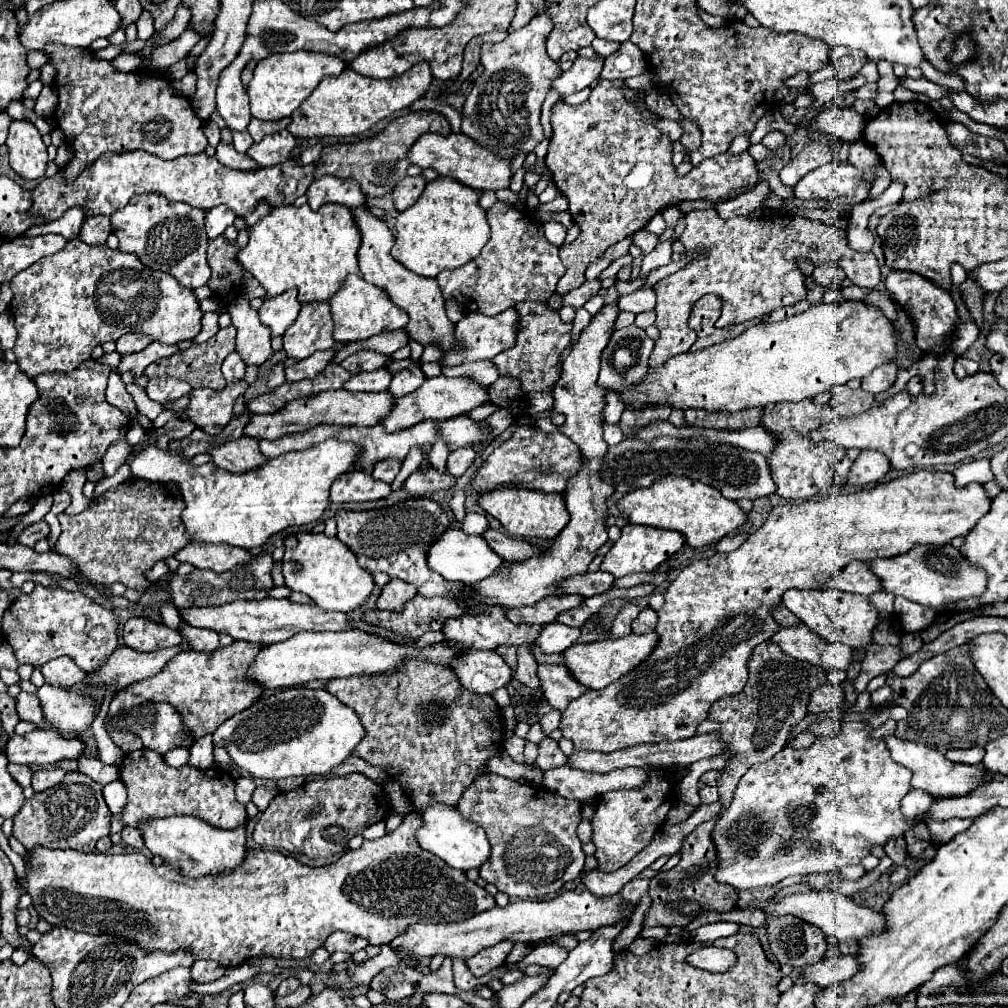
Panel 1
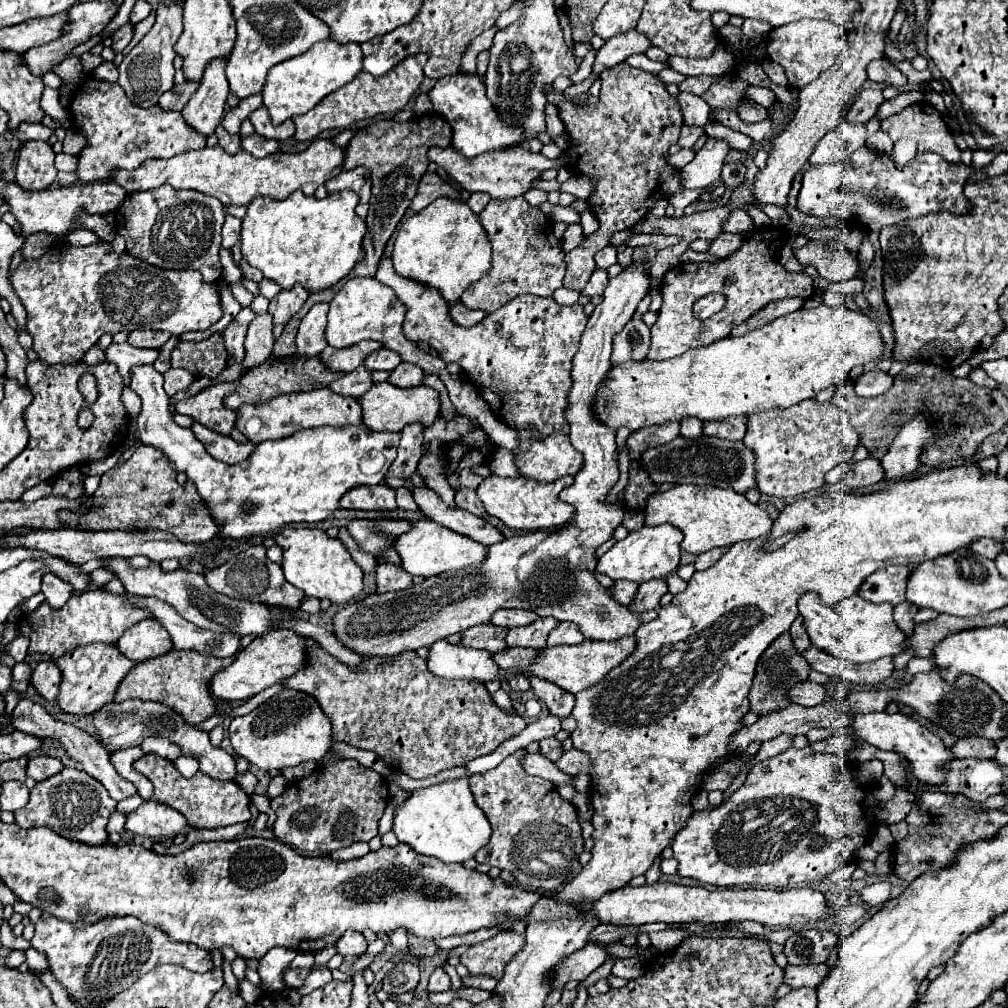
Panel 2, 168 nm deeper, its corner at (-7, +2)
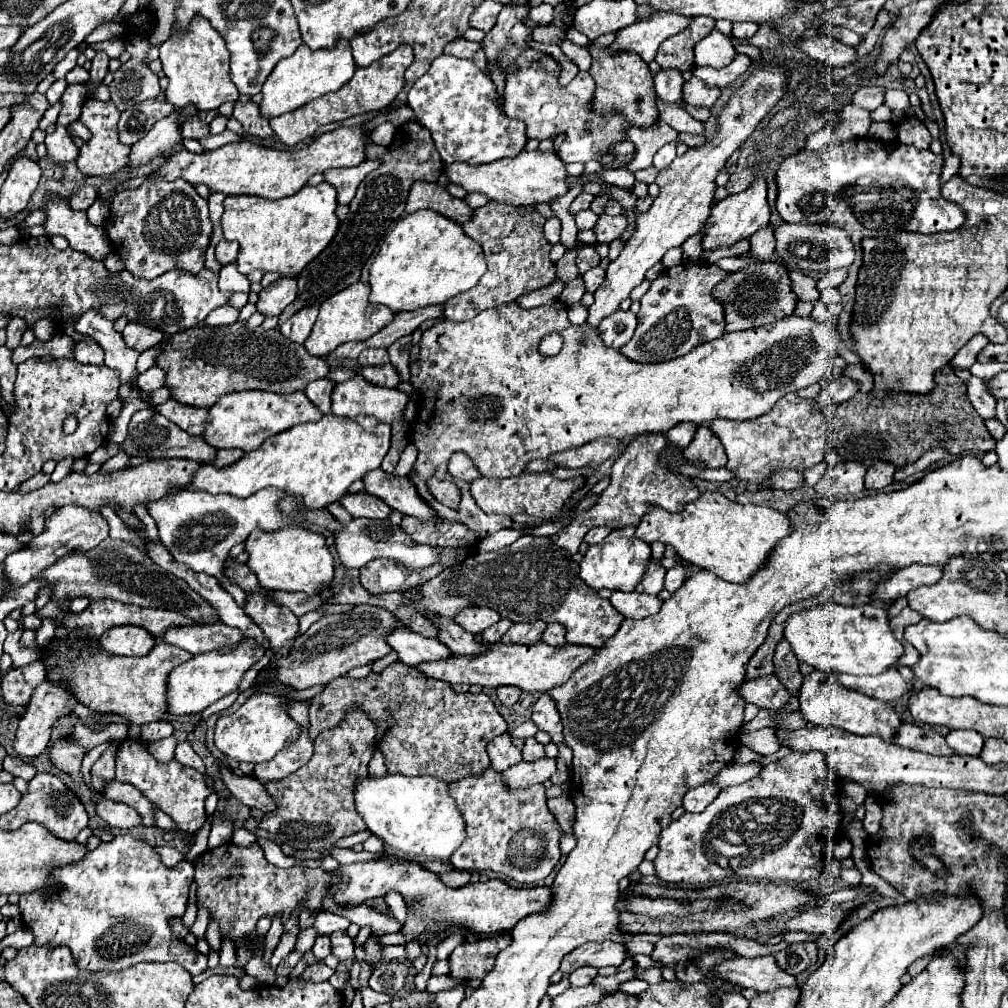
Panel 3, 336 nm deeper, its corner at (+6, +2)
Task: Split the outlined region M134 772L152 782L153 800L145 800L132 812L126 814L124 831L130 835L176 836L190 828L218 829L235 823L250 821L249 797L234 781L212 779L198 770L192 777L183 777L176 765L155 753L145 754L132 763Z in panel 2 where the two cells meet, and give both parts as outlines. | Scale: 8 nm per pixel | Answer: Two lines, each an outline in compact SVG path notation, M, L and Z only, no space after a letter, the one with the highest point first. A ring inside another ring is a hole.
M155 753L145 754L132 763L134 772L140 773L152 782L153 801L165 803L171 809L182 813L187 825L196 829L218 829L235 823L250 821L249 797L234 781L212 779L198 770L192 777L183 777L176 765Z
M145 800L132 812L126 814L124 831L130 835L144 835L160 838L160 836L176 836L188 831L187 819L182 813L171 809L165 803Z

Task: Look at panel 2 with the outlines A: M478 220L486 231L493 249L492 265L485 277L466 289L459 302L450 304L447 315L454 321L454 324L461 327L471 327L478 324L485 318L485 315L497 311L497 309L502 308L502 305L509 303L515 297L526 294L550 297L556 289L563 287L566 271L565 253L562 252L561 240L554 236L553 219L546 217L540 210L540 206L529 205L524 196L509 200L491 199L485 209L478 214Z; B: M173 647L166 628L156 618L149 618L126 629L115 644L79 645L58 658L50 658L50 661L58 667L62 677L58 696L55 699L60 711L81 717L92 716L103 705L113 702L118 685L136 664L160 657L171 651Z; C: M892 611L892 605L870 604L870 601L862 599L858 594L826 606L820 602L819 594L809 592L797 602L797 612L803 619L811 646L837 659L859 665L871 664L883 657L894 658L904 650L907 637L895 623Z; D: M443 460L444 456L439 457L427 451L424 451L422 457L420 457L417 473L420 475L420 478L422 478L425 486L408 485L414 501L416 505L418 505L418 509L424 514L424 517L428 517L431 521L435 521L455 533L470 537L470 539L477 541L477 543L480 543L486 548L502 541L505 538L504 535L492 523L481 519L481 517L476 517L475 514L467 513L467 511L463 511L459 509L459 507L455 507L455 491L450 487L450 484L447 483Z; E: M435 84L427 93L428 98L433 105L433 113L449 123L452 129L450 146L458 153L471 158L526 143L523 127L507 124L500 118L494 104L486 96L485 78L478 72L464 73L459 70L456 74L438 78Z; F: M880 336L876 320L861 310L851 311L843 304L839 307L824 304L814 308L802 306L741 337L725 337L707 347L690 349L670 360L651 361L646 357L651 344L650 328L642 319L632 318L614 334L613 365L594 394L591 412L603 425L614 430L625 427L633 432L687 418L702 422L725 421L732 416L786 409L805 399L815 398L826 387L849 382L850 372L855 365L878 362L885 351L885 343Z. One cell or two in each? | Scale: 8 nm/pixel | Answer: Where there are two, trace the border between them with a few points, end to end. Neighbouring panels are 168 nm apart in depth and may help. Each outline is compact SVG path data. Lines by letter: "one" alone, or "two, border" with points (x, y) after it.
A: two, border (459, 302), (461, 301), (468, 308), (478, 309), (487, 313)
B: two, border (115, 644), (123, 654), (137, 663)
C: one
D: two, border (424, 486), (431, 488), (447, 504), (454, 507)
E: one
F: two, border (647, 358), (642, 360), (625, 360), (619, 364), (613, 364)

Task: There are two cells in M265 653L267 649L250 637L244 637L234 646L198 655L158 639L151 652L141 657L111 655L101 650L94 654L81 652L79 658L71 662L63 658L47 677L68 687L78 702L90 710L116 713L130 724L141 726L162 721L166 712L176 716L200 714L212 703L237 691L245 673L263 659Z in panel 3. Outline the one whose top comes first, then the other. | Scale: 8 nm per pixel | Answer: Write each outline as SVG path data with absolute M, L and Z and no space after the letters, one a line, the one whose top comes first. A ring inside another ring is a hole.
M244 637L234 646L220 647L211 652L193 655L183 665L175 666L166 680L166 708L169 714L200 714L212 703L239 689L243 676L255 663L263 659L267 649L258 645L256 640Z
M158 639L151 652L141 657L111 655L101 650L94 654L81 652L79 658L71 662L63 658L47 677L68 687L78 702L90 710L116 713L130 724L141 726L151 721L162 721L167 712L166 680L175 666L183 665L192 657L191 653Z

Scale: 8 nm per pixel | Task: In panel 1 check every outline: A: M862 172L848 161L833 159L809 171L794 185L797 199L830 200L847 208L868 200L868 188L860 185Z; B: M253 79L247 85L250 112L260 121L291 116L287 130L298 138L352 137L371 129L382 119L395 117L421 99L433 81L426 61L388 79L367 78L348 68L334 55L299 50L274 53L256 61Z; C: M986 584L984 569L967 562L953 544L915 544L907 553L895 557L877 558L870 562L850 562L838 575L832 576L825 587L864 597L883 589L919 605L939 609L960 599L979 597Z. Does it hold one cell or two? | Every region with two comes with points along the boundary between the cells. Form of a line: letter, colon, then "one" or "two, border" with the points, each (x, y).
A: one
B: two, border (346, 66), (338, 74), (326, 75), (289, 115)
C: two, border (868, 562), (869, 569), (883, 588)

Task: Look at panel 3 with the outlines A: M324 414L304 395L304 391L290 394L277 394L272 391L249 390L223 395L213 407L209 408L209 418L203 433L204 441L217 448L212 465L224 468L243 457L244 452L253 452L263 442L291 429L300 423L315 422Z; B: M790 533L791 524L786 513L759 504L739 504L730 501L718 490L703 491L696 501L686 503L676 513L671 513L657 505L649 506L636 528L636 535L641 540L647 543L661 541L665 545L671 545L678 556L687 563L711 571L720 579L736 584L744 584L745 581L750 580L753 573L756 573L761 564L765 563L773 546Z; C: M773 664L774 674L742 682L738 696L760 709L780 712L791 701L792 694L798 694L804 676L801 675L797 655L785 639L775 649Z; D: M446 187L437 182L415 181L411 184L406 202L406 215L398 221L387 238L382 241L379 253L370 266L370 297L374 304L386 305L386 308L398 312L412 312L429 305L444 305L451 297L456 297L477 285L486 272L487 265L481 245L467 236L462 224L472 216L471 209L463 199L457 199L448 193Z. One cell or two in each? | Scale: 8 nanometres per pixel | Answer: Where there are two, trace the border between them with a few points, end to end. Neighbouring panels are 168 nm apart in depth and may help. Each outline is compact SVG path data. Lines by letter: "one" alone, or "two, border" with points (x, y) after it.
A: two, border (217, 450), (219, 448), (235, 447), (243, 452)
B: one
C: two, border (774, 673), (782, 684), (791, 694)
D: two, border (406, 214), (417, 209), (431, 208), (461, 224)

